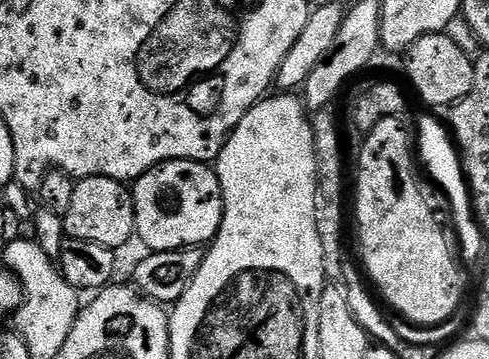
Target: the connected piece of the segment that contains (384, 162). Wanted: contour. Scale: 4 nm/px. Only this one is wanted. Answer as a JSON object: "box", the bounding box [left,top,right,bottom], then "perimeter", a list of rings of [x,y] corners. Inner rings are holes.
{"box":[355,116,463,324],"perimeter":[[[394,116],[393,118],[385,118],[385,122],[377,122],[377,126],[373,126],[373,130],[369,133],[366,133],[364,140],[367,141],[364,142],[363,149],[361,149],[359,152],[359,181],[357,181],[355,184],[355,220],[357,223],[359,223],[359,248],[361,251],[363,251],[363,260],[361,259],[362,267],[365,269],[366,275],[369,277],[370,283],[372,280],[372,282],[375,283],[377,287],[379,287],[380,293],[378,292],[378,295],[380,297],[382,297],[381,295],[383,295],[384,298],[387,299],[388,302],[391,303],[392,306],[395,307],[396,310],[399,311],[400,314],[403,315],[405,319],[412,320],[412,322],[415,324],[443,324],[459,308],[459,299],[461,299],[463,296],[463,268],[461,265],[459,265],[458,258],[455,257],[456,245],[453,243],[453,240],[452,240],[453,245],[451,245],[451,240],[449,237],[447,237],[447,232],[445,229],[443,229],[443,224],[441,221],[439,221],[439,216],[437,213],[435,213],[435,208],[433,205],[431,205],[431,200],[429,197],[427,197],[427,192],[425,189],[423,189],[422,182],[419,181],[419,172],[417,169],[415,169],[415,164],[417,165],[416,129],[413,127],[412,122],[410,124],[410,122],[407,121],[407,118],[404,118],[403,116]]]}

